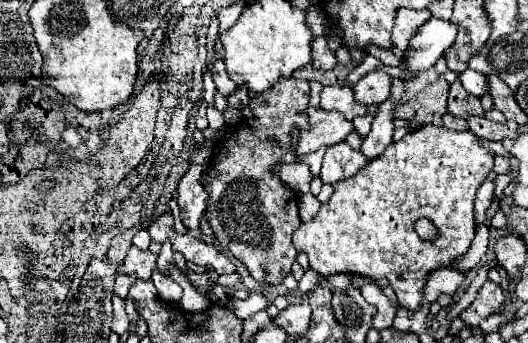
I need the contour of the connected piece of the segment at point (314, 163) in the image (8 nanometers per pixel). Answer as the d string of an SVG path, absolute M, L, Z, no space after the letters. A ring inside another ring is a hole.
M321 147L319 151L315 153L309 153L309 155L303 155L303 157L297 157L297 161L309 165L309 169L315 177L319 175L319 169L321 169L321 159L323 159L323 153L325 153L325 147Z

